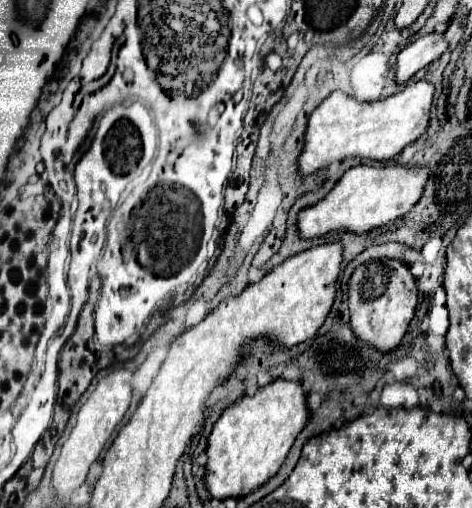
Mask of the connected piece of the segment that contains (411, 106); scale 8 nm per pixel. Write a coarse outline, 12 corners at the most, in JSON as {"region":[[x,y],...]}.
{"region":[[420,80],[378,102],[332,92],[310,116],[300,174],[392,160],[426,132]]}

